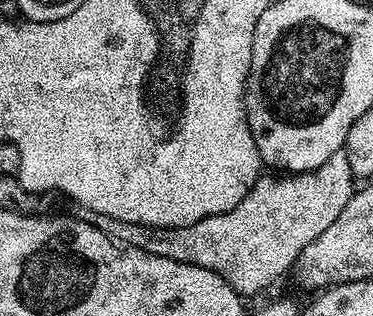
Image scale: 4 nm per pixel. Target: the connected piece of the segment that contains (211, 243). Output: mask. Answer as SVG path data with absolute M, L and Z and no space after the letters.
M341 151L308 172L260 175L249 194L245 194L245 198L241 198L241 202L237 202L233 210L201 218L201 222L193 222L186 228L152 228L145 224L130 224L117 218L98 216L95 212L87 212L85 219L114 244L136 248L145 254L157 254L157 258L173 258L173 262L185 262L201 266L205 270L213 270L213 274L221 274L221 278L225 278L229 286L238 290L240 296L250 298L273 287L290 268L292 271L298 265L301 250L305 250L309 242L320 237L337 218L341 218L341 210L345 210L345 202L349 202L356 187L355 176L349 170L349 158L346 152Z

